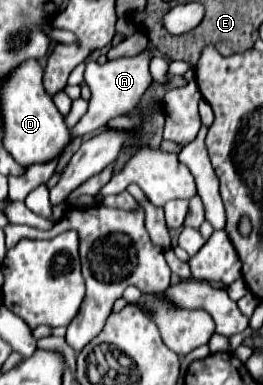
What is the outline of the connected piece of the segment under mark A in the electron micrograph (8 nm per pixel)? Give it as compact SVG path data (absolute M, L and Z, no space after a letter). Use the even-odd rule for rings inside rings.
M143 51L137 57L121 57L121 59L115 59L115 61L107 61L103 65L99 65L97 61L87 61L85 83L91 87L89 111L73 127L73 137L93 133L95 129L105 127L109 119L113 119L117 115L127 115L139 105L143 93L151 85L149 59L151 59L151 51Z

